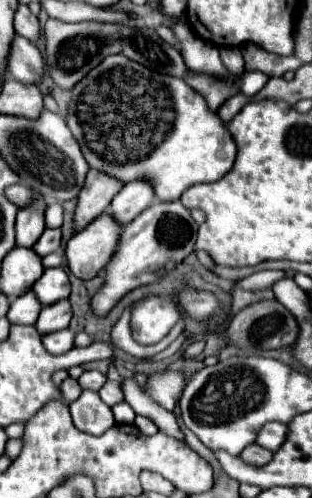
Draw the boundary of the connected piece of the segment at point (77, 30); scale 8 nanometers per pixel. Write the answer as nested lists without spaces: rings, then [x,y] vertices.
[[[48,19],[44,25],[44,39],[46,39],[46,51],[44,51],[44,63],[46,63],[46,73],[48,77],[60,87],[62,91],[70,91],[86,73],[90,73],[104,57],[122,53],[128,59],[146,65],[148,69],[154,69],[158,73],[166,73],[178,79],[184,79],[194,91],[202,93],[206,99],[208,107],[216,111],[230,95],[238,93],[238,77],[234,77],[232,83],[228,81],[216,81],[214,77],[208,75],[198,75],[192,73],[184,61],[182,55],[162,41],[154,29],[130,29],[126,25],[116,25],[116,23],[102,23],[102,21],[82,21],[82,23],[62,23],[56,19]]]

